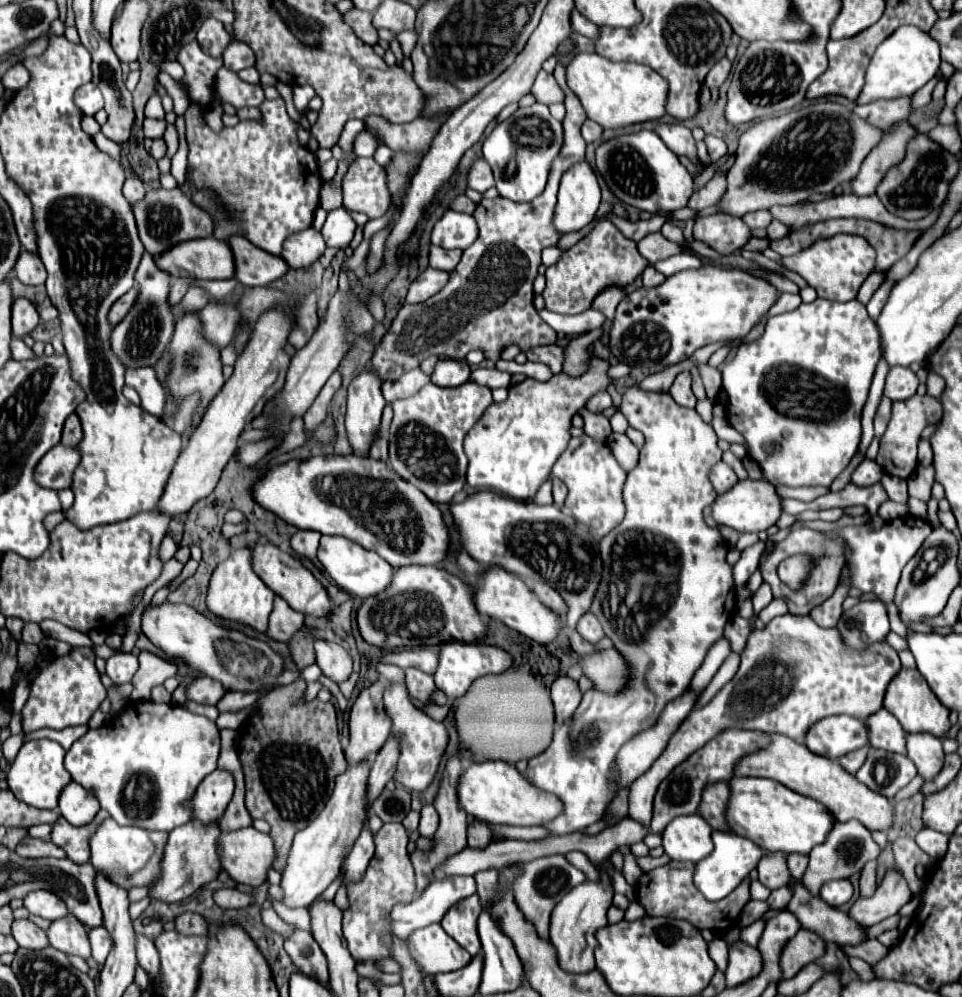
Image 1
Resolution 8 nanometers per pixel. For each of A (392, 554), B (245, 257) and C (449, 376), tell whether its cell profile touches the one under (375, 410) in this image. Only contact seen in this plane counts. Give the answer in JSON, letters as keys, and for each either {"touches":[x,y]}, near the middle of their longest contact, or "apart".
{"A":{"touches":[360,455]},"B":"apart","C":"apart"}

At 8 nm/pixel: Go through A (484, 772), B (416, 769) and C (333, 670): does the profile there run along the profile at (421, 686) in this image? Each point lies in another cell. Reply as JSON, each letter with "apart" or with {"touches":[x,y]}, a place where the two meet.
{"A":"apart","B":{"touches":[406,688]},"C":"apart"}

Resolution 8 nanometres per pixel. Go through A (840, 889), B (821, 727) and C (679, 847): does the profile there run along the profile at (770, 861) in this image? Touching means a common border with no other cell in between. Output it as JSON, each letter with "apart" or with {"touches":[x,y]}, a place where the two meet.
{"A":"apart","B":"apart","C":"apart"}

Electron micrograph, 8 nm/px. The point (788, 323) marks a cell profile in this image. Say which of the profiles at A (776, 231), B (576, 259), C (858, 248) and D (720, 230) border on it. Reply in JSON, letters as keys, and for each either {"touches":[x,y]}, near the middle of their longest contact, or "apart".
{"A":"apart","B":"apart","C":{"touches":[836,301]},"D":"apart"}

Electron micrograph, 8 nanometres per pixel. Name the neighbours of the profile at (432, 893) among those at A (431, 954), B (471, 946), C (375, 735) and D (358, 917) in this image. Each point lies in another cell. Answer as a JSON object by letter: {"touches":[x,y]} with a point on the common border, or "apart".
{"A":{"touches":[421,927]},"B":{"touches":[454,905]},"C":"apart","D":{"touches":[390,914]}}

